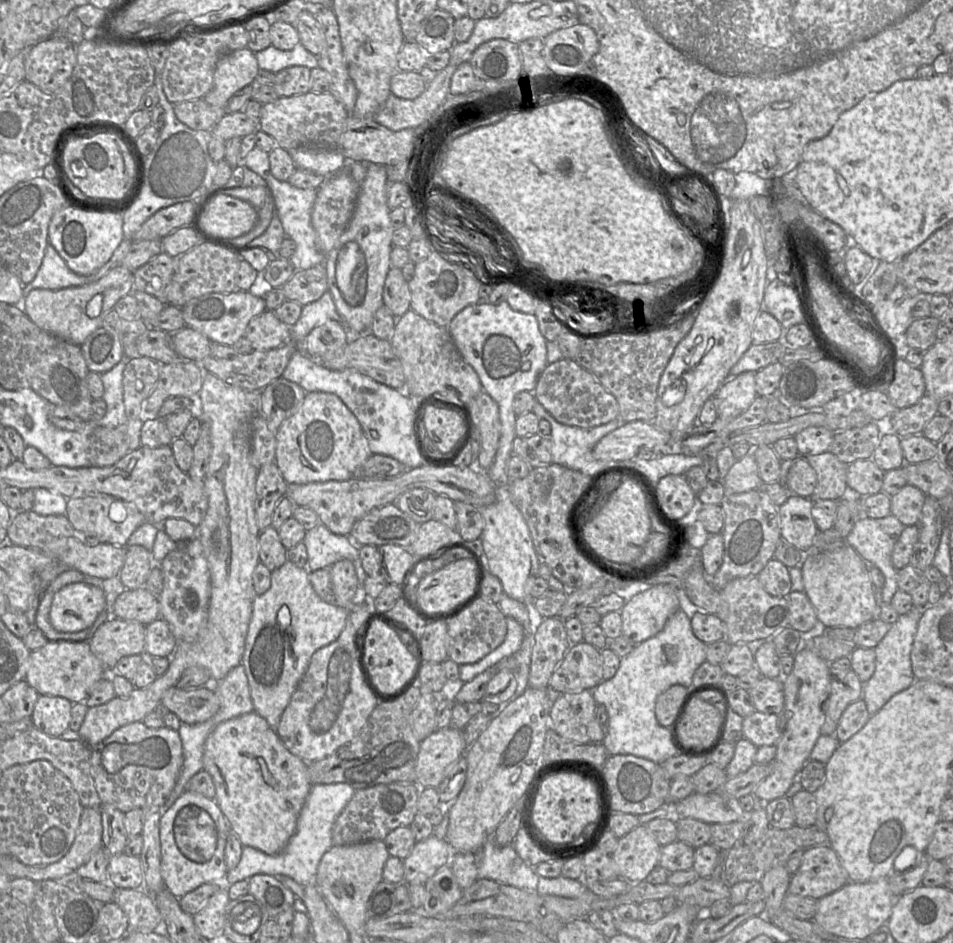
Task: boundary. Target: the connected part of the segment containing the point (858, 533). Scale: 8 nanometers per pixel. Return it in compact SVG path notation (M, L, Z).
M893 515L884 518L859 518L845 541L865 560L877 566L882 572L885 584L882 589L882 605L889 604L898 590L898 570L893 566L891 556L894 545L905 529Z

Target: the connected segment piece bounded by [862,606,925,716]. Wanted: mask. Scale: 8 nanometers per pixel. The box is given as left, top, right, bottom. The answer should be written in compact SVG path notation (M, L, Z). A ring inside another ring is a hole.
M914 606L912 609L898 617L891 624L889 631L883 639L874 647L876 659L873 675L863 684L862 699L866 704L867 711L872 716L896 693L908 688L914 681L910 653L914 637L917 632L918 622L925 608Z

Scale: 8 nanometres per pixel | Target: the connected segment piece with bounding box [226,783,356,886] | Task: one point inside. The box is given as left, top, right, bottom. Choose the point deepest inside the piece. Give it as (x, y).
(299, 860)

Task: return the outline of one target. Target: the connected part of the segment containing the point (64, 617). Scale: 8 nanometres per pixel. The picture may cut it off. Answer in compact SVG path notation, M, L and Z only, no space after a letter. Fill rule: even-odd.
M83 582L68 584L55 593L49 621L59 632L78 632L91 626L105 606L101 588Z

